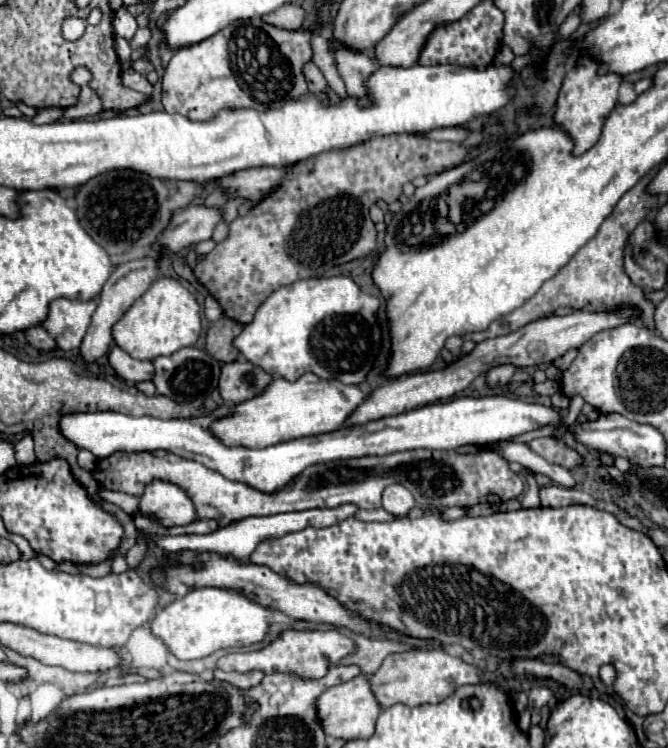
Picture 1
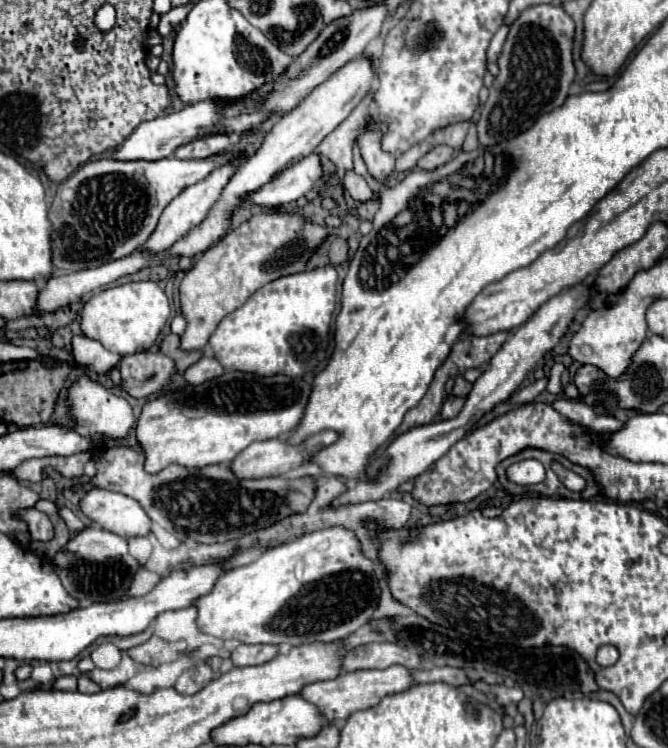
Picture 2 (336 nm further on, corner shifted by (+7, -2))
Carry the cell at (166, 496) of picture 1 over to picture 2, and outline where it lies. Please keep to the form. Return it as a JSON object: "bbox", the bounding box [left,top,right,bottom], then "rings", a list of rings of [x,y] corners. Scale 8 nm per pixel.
{"bbox":[79,487,151,539],"rings":[[[93,487],[85,491],[79,507],[93,523],[125,539],[147,535],[151,531],[151,519],[147,513],[141,509],[141,505],[137,505],[137,501],[125,497],[123,493]]]}

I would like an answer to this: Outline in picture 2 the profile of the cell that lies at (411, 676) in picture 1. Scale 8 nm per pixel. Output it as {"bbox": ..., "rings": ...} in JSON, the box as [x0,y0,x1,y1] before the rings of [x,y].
{"bbox":[299,665,413,721],"rings":[[[393,665],[389,669],[373,669],[373,671],[353,671],[353,673],[341,673],[337,679],[331,681],[315,681],[305,685],[299,695],[313,703],[317,707],[317,711],[327,719],[327,721],[337,721],[337,719],[347,719],[351,713],[361,711],[361,709],[369,709],[373,705],[377,705],[381,701],[381,697],[385,695],[393,695],[393,693],[401,693],[405,689],[409,689],[413,685],[411,673],[401,667],[401,665]]]}

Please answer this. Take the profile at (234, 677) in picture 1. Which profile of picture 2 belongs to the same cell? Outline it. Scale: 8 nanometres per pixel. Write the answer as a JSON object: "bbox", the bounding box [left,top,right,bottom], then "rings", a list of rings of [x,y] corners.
{"bbox":[231,643,279,667],"rings":[[[241,643],[233,653],[231,661],[235,667],[245,667],[245,665],[263,665],[271,659],[277,657],[279,647],[277,645],[247,645]]]}

